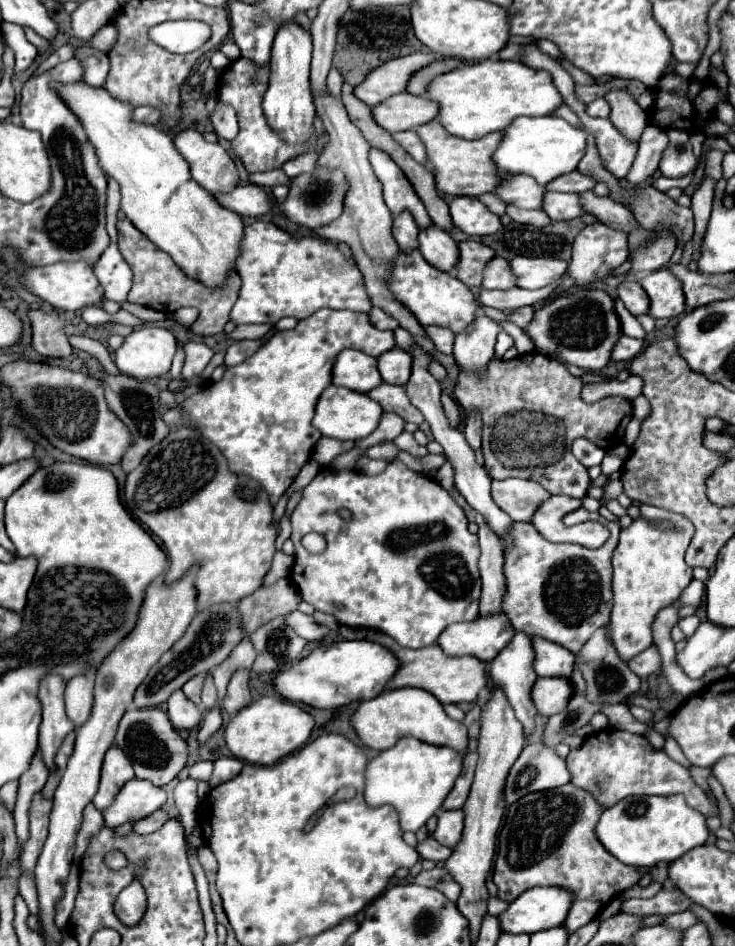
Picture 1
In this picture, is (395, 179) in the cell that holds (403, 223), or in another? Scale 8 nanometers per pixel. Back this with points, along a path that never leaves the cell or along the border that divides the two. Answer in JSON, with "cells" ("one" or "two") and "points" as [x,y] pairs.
{"cells":"two","points":[[392,217],[395,217],[397,216],[397,214],[403,213],[404,211],[411,211],[412,217],[415,217],[415,222],[419,225],[420,229]]}

